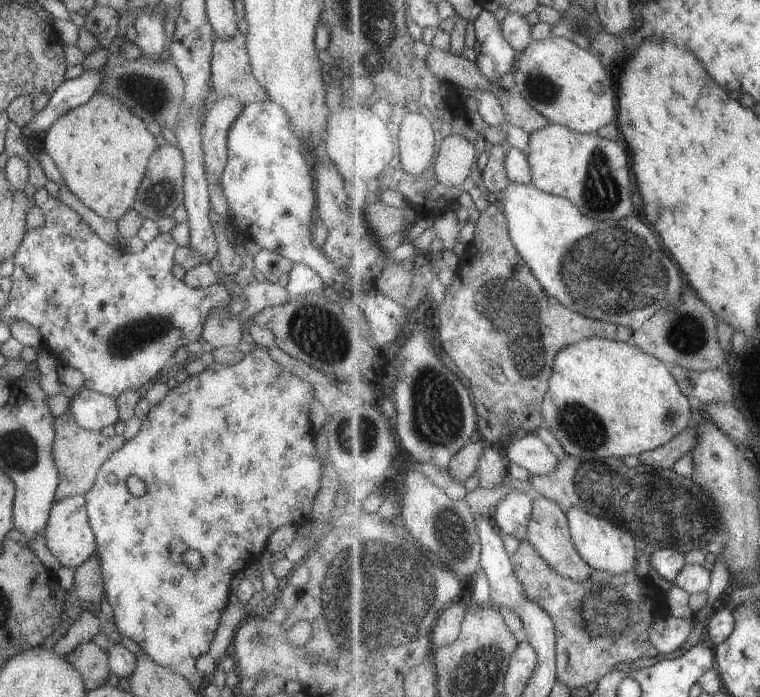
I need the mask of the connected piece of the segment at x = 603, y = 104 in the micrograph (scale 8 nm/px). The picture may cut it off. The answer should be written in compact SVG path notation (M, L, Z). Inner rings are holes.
M549 36L541 42L533 41L525 52L518 54L514 69L515 92L523 96L533 110L543 114L551 125L567 126L579 134L593 134L598 133L603 126L617 121L619 100L613 88L613 80L609 78L612 71L607 69L597 54L583 50L575 42L557 36Z

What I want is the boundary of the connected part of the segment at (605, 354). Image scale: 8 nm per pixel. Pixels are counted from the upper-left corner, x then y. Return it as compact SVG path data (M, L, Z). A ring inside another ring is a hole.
M594 337L571 344L558 353L542 410L545 424L553 430L567 455L590 461L593 458L639 457L643 452L664 446L690 427L691 406L690 399L674 378L672 368L658 357L633 343Z

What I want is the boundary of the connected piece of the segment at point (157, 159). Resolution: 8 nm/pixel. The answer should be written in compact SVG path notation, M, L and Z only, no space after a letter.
M164 142L163 145L156 145L147 160L143 179L137 188L135 201L131 206L143 219L157 220L157 218L171 218L174 210L183 204L183 156L177 146Z

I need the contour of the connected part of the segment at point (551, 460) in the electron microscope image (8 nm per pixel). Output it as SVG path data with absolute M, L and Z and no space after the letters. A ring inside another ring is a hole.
M536 434L523 436L503 450L509 462L525 468L532 475L547 474L559 463L557 454L551 452Z

